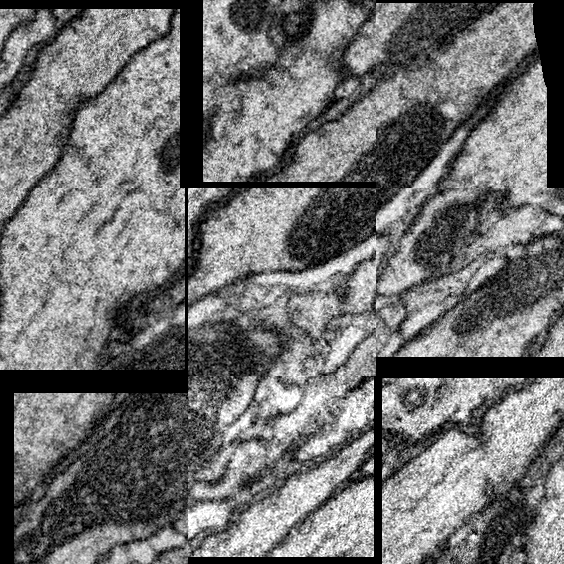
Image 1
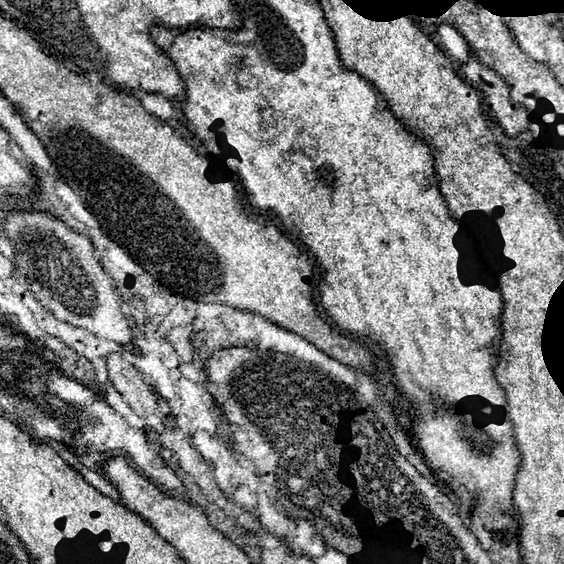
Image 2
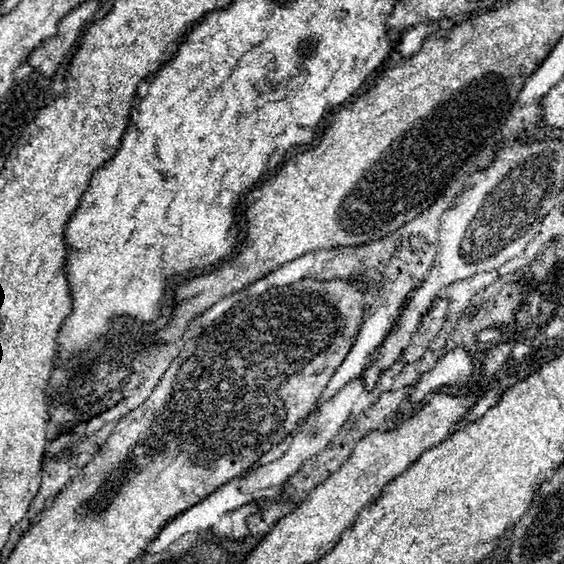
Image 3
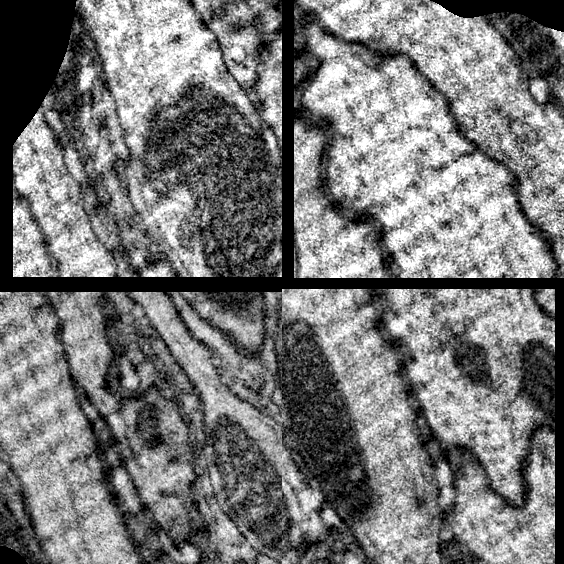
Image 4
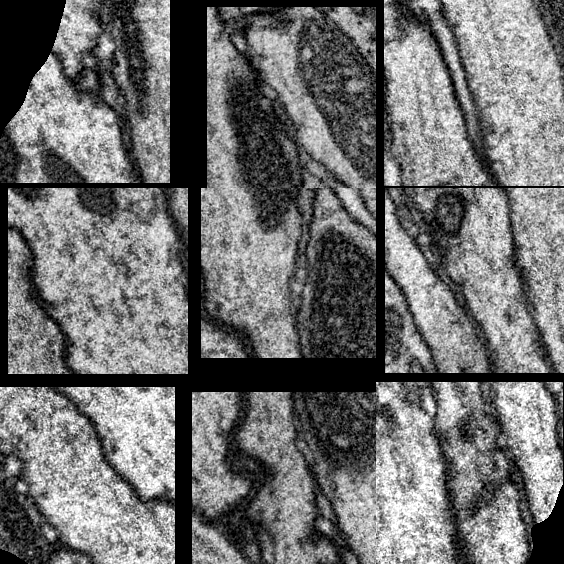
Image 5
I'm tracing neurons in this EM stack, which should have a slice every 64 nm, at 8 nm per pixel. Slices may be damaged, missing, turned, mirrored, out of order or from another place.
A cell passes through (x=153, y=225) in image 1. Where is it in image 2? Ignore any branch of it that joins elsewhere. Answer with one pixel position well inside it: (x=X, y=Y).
(x=315, y=143)

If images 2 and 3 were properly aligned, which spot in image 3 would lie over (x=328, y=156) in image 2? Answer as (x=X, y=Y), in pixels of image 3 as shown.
(x=239, y=92)

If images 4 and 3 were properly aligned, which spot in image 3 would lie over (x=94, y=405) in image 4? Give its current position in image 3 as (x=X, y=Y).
(x=489, y=389)

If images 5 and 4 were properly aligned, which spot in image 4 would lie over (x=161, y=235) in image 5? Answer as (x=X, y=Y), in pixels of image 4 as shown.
(x=403, y=323)

